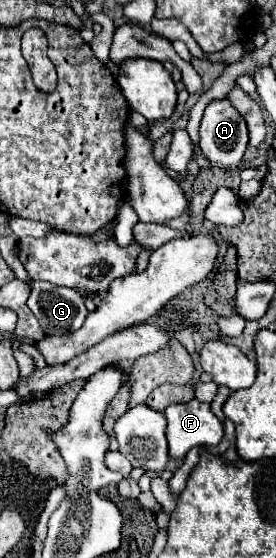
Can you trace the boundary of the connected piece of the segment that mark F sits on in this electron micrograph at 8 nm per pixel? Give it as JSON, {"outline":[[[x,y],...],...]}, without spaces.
{"outline":[[[191,399],[189,403],[169,405],[165,417],[169,455],[173,459],[183,459],[191,447],[223,439],[223,423],[213,415],[209,403]]]}

